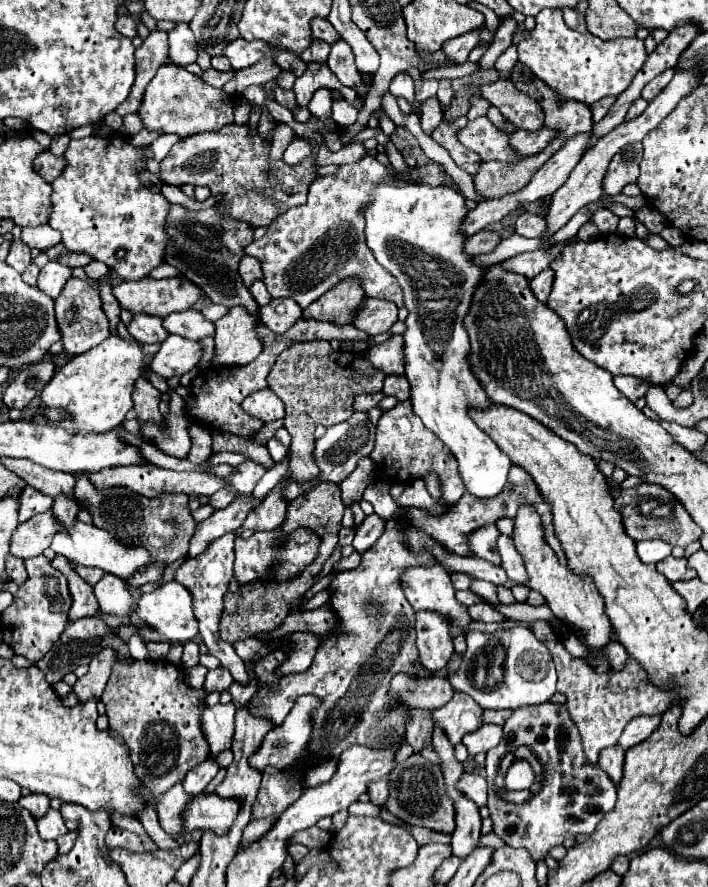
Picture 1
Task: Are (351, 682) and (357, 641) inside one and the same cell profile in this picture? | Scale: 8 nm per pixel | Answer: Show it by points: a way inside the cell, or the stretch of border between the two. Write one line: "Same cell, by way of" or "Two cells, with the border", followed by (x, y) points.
Same cell, by way of (368, 665)

